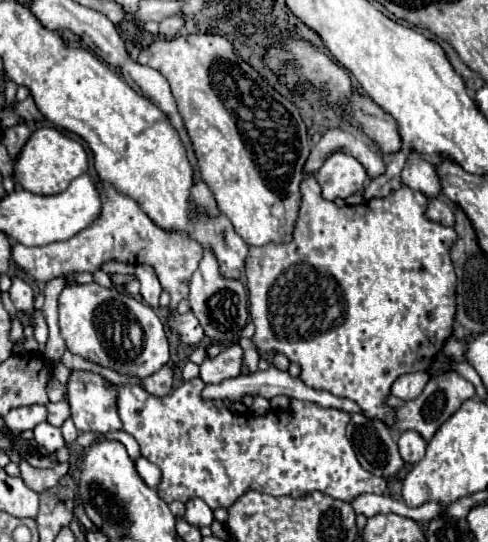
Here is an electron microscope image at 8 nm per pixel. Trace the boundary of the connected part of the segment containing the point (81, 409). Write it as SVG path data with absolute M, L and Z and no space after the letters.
M72 371L68 381L68 401L78 431L110 433L122 429L116 411L116 395L112 395L110 381L98 373Z

